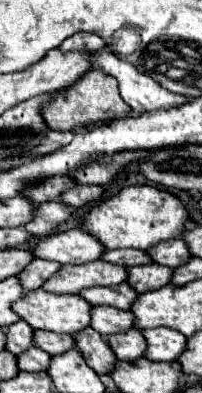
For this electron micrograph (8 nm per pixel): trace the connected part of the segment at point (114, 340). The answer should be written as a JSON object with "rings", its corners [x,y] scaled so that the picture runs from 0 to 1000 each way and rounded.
{"rings":[[[673,837],[564,847],[515,863],[564,893],[574,913],[683,913],[703,908],[703,883],[723,883],[723,873],[703,873],[703,847]]]}

